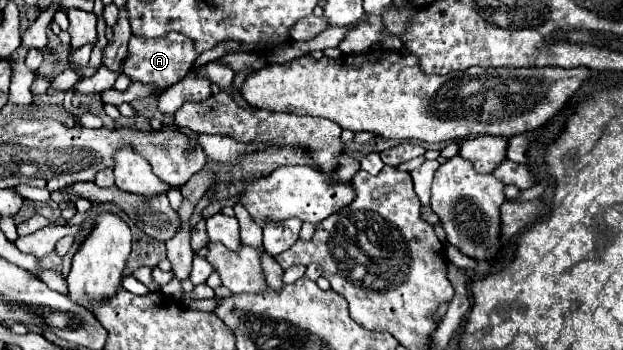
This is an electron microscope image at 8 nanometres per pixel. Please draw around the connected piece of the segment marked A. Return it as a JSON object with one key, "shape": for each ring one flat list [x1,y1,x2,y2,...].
{"shape":[[170,32,166,38,150,40,132,34,128,43,128,60,124,62,124,74,128,74,132,82,152,82,156,84,156,90,164,90,188,74,196,56,198,52,194,50,192,40,178,32]]}

